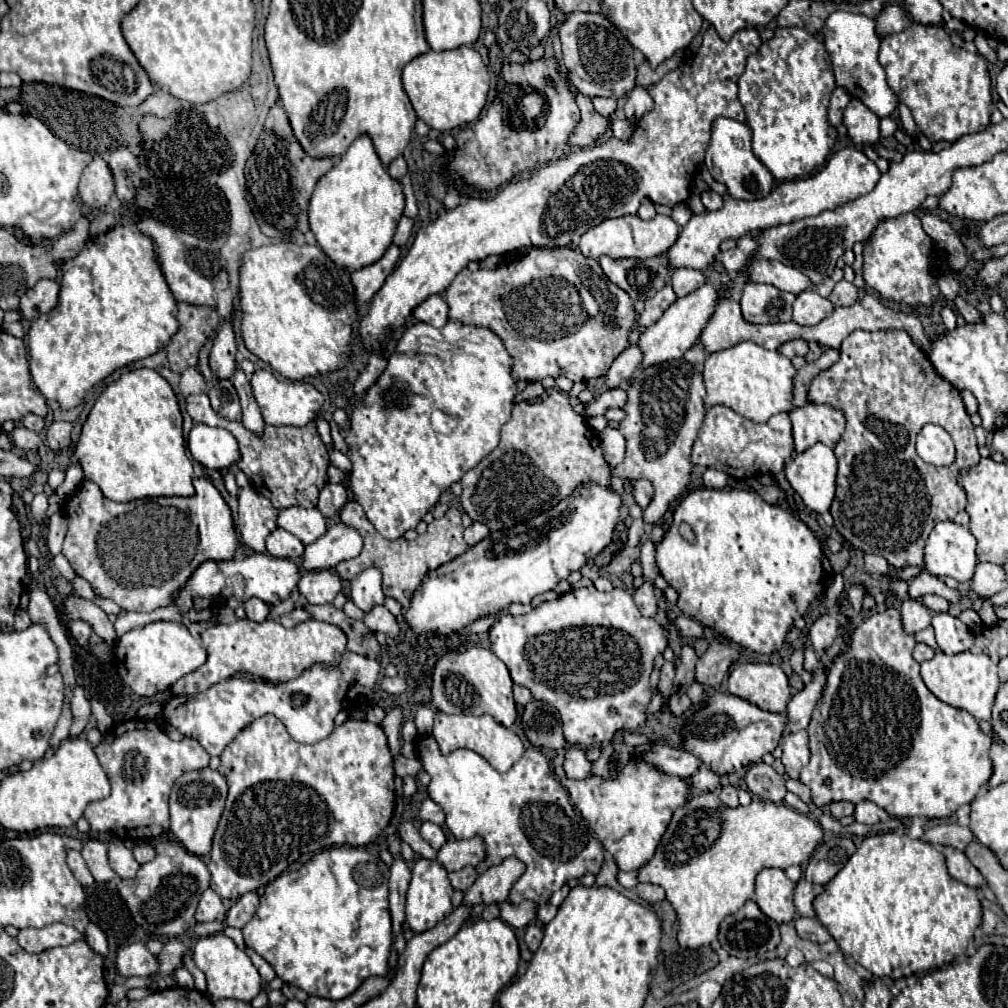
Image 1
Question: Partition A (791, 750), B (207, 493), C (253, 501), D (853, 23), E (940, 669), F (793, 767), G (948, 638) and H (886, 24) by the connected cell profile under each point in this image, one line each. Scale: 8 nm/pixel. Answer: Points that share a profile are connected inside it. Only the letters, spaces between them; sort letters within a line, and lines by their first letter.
A F
B
C
D
E
G
H

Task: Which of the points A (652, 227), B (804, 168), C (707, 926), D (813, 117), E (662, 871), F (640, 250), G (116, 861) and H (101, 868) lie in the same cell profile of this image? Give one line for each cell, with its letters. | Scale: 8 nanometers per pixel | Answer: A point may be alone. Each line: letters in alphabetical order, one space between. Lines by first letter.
A F
B D
C E
G
H

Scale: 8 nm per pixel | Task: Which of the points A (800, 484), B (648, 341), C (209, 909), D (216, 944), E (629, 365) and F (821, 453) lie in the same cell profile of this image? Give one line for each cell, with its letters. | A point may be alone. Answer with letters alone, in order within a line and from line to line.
A F
B
C
D
E

